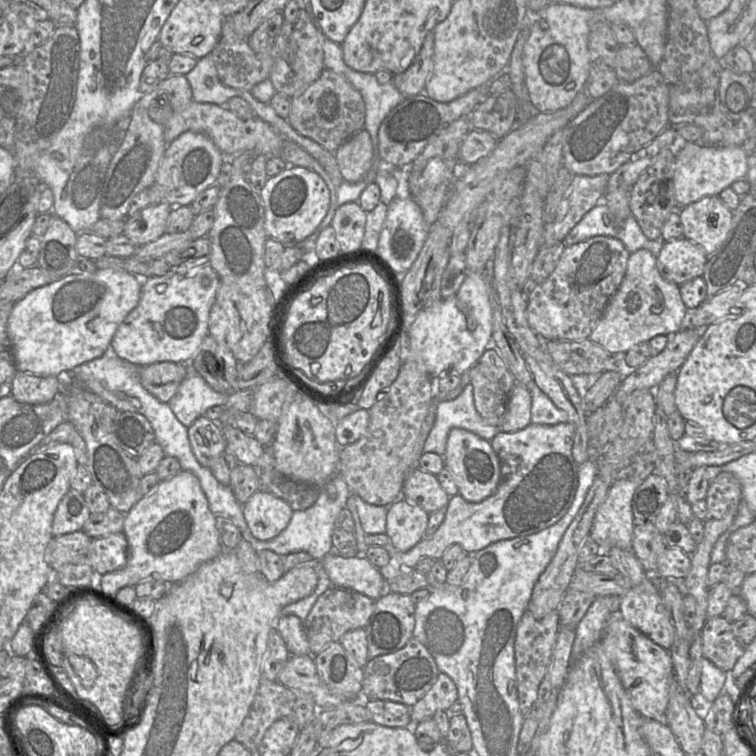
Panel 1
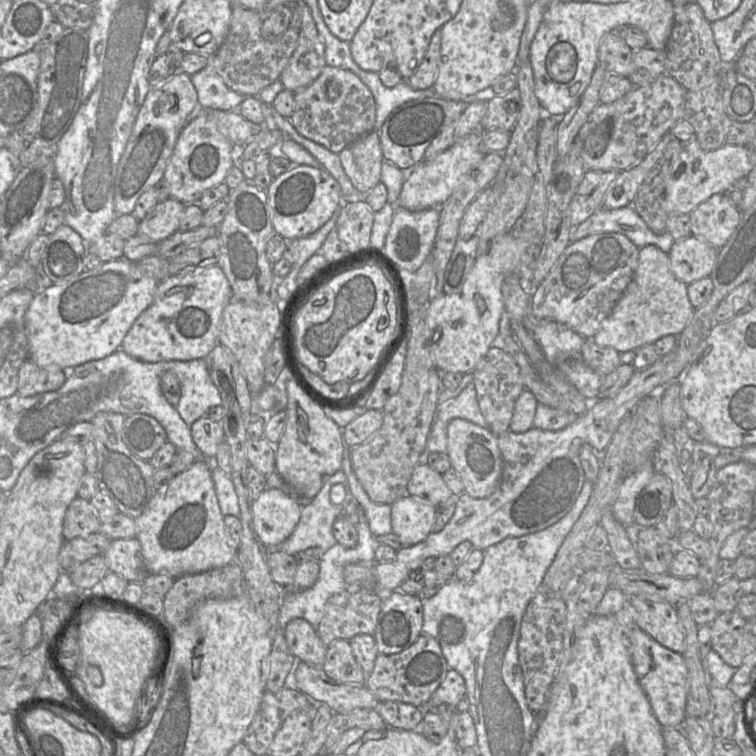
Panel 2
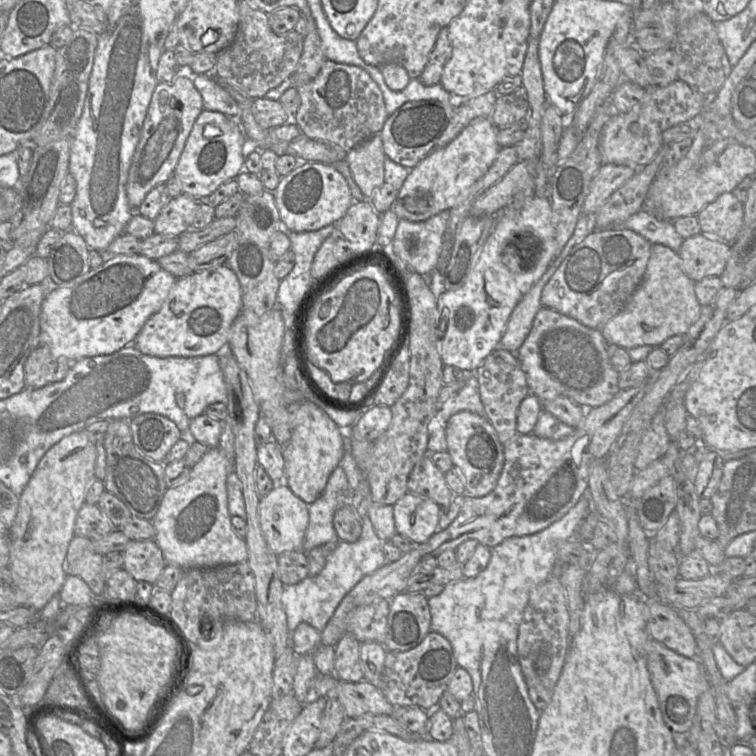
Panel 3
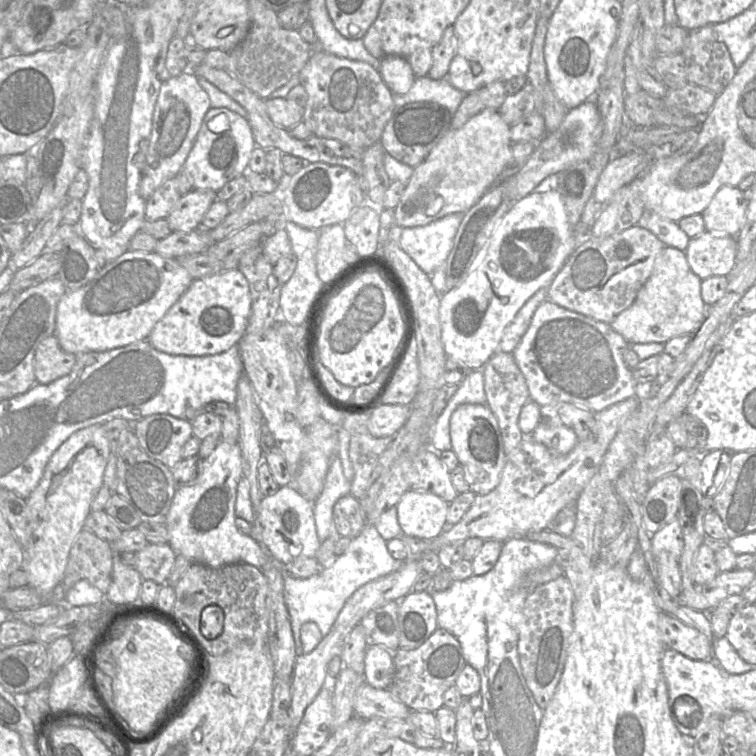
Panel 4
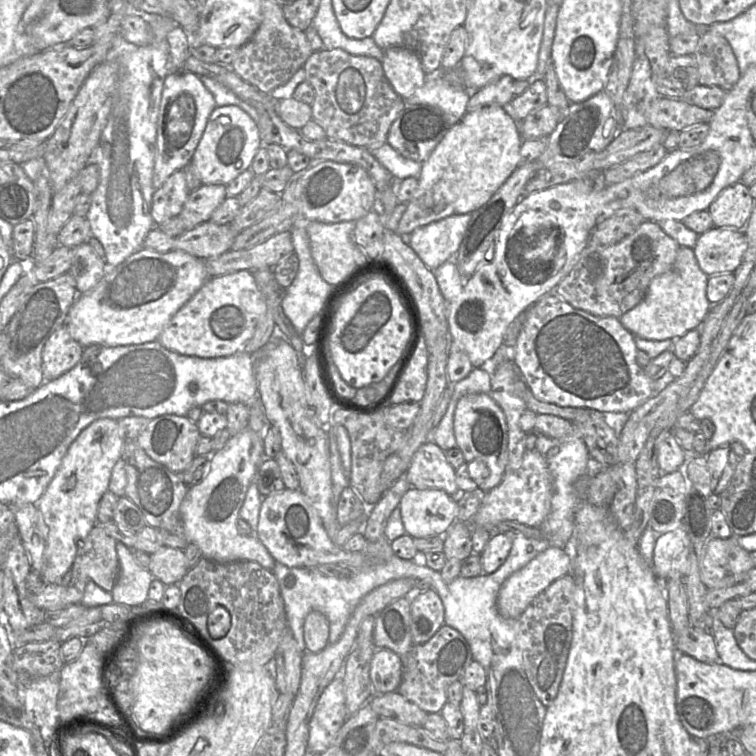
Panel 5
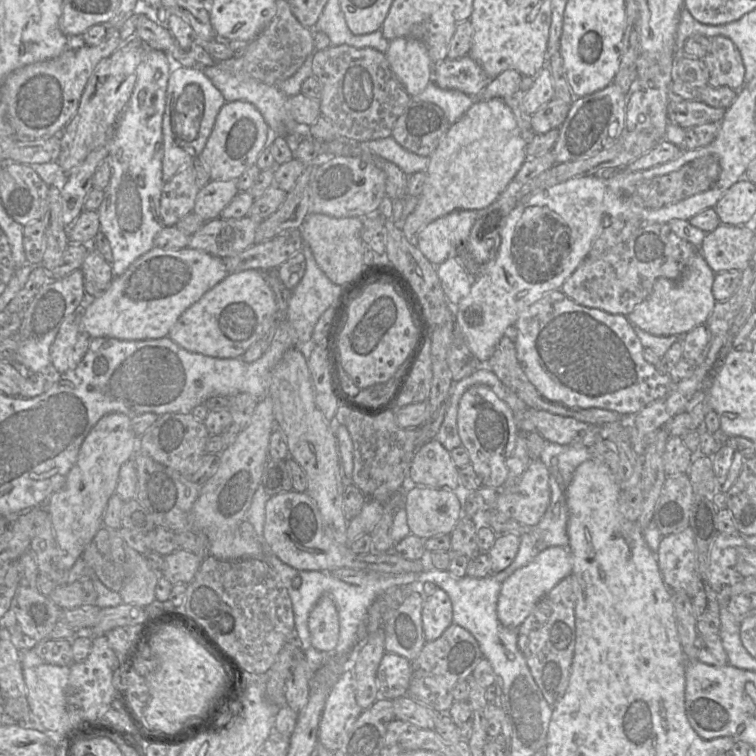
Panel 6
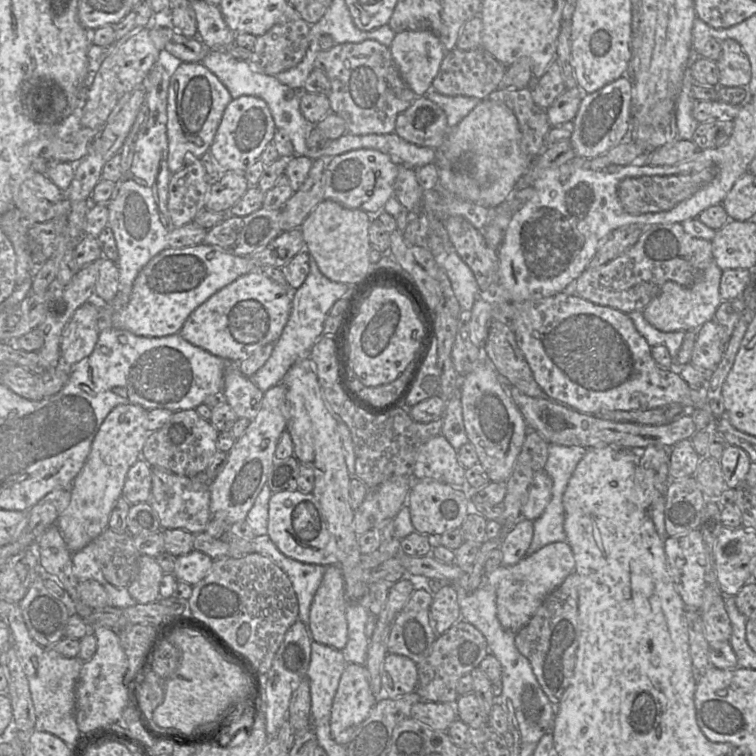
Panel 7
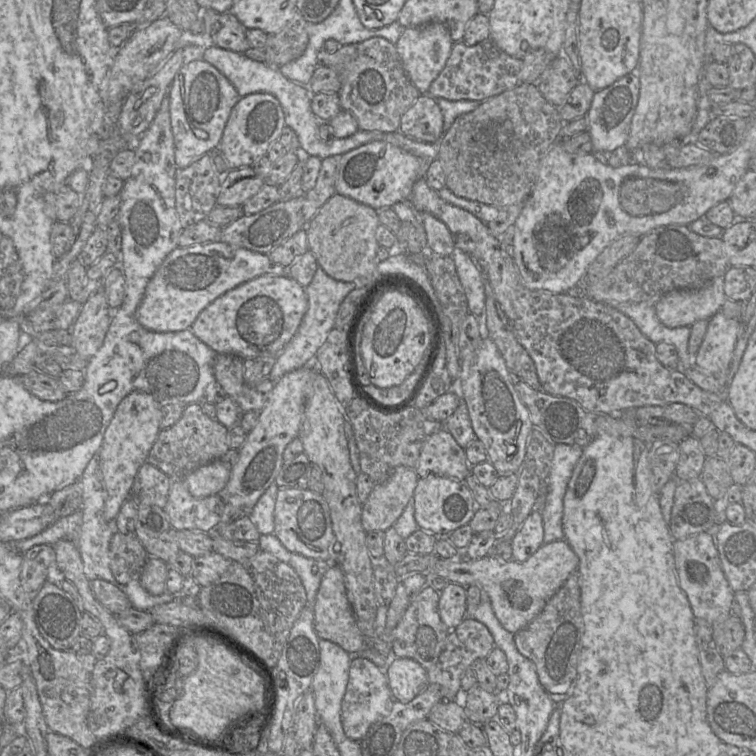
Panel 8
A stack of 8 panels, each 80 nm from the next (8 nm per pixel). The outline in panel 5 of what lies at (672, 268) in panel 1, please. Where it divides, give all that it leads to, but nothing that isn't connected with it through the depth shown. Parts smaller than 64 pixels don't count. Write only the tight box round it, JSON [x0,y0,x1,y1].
[693,227,747,277]

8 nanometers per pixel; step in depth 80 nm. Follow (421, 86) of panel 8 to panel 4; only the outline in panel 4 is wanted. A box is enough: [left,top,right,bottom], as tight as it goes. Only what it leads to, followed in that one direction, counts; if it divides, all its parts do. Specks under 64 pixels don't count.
[380,56,416,94]

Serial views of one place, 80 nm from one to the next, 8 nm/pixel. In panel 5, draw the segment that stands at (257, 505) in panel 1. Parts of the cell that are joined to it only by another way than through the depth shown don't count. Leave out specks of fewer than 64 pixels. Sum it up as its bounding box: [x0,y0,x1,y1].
[256,488,368,569]

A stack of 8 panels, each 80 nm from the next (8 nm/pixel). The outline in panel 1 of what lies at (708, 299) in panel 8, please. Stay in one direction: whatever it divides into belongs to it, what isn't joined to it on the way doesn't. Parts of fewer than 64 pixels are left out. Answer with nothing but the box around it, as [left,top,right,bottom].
[589,250,687,354]

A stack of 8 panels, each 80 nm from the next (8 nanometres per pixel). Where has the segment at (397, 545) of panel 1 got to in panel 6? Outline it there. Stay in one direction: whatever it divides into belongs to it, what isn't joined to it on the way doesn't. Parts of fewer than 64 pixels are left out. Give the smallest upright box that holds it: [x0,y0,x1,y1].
[402,486,462,540]

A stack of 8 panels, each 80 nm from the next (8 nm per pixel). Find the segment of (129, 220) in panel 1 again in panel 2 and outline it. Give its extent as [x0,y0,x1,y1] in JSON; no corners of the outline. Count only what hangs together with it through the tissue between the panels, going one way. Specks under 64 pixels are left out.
[138,198,185,243]

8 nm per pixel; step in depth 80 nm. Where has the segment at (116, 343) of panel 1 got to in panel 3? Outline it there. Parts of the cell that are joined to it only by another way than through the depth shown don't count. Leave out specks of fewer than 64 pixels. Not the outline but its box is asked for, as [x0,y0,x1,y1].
[133,265,243,357]

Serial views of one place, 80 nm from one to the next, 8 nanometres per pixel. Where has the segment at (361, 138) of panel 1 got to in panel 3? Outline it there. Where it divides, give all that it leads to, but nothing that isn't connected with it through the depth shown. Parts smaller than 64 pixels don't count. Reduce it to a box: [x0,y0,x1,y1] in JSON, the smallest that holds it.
[344,133,385,199]

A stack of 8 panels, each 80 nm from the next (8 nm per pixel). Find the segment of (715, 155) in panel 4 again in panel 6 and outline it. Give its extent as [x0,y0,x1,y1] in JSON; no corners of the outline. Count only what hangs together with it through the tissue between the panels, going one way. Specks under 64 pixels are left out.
[630,154,720,209]

